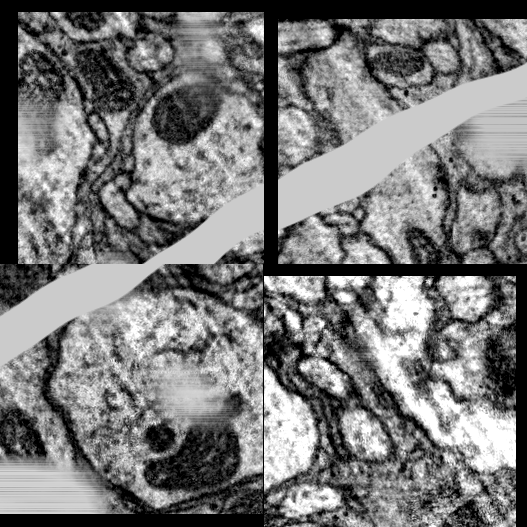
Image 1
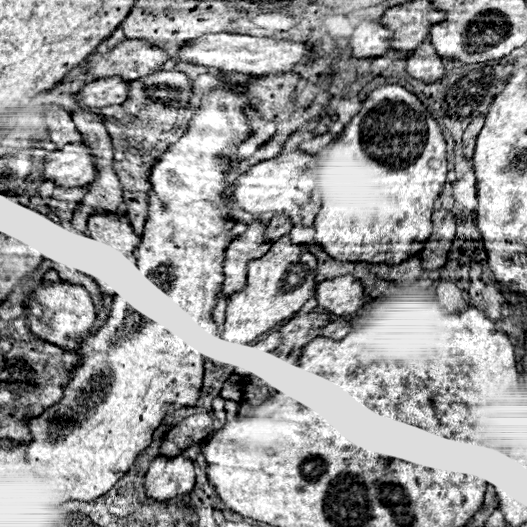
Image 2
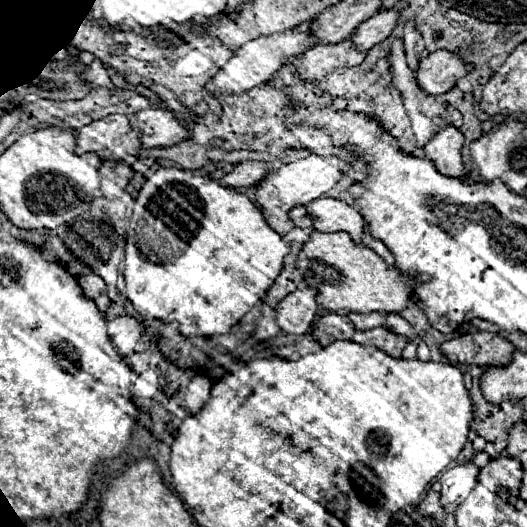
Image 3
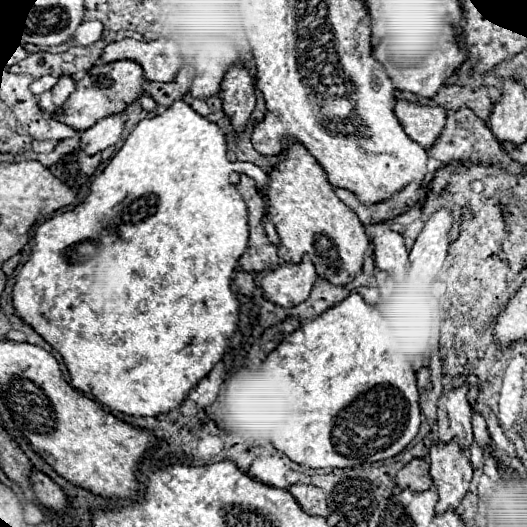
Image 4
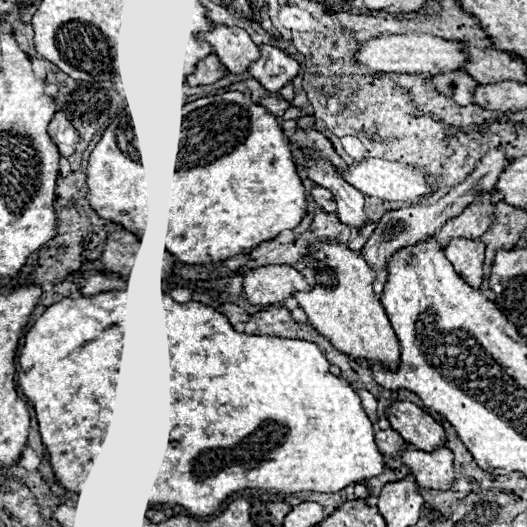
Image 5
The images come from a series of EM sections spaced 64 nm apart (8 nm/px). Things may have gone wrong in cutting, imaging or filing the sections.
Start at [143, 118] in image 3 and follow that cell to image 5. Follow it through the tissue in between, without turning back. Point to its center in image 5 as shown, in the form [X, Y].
[273, 69]

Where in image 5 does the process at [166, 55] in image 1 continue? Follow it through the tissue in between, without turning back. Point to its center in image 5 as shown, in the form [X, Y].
[207, 71]

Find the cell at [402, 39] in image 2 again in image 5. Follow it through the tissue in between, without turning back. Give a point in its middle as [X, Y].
[233, 47]

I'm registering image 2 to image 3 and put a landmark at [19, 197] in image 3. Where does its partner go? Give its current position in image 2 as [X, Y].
[508, 17]

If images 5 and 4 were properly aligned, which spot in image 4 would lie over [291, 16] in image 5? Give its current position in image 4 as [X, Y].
[510, 422]

